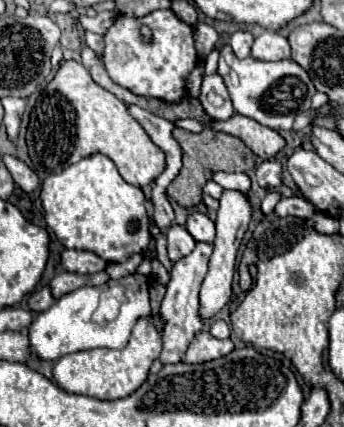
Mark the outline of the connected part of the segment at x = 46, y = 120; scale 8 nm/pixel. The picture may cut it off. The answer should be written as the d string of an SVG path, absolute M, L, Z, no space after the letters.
M76 60L62 62L54 80L38 96L30 114L26 142L38 174L62 172L92 154L108 156L118 166L120 176L134 186L152 184L166 170L164 152L128 114L126 104L98 86L90 72Z

